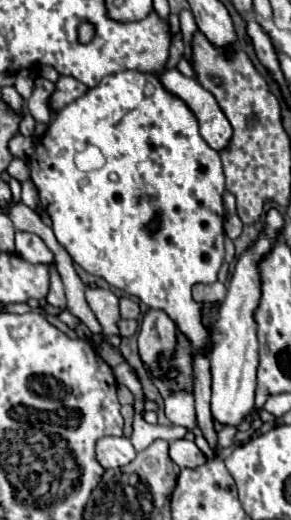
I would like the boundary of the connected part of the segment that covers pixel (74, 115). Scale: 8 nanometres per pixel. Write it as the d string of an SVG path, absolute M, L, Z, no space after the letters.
M113 73L103 77L97 87L89 89L83 97L75 99L53 117L49 129L37 143L33 157L37 163L29 163L31 181L39 191L43 209L53 221L57 241L67 249L73 261L87 273L103 277L109 285L139 297L147 307L167 311L179 331L189 337L195 347L193 397L197 423L211 451L219 453L221 445L217 443L217 431L209 411L209 359L201 355L201 349L207 343L207 329L201 323L201 305L193 301L191 287L195 283L215 283L223 265L225 209L221 197L225 191L225 177L221 157L199 135L193 111L183 99L163 87L159 73Z

